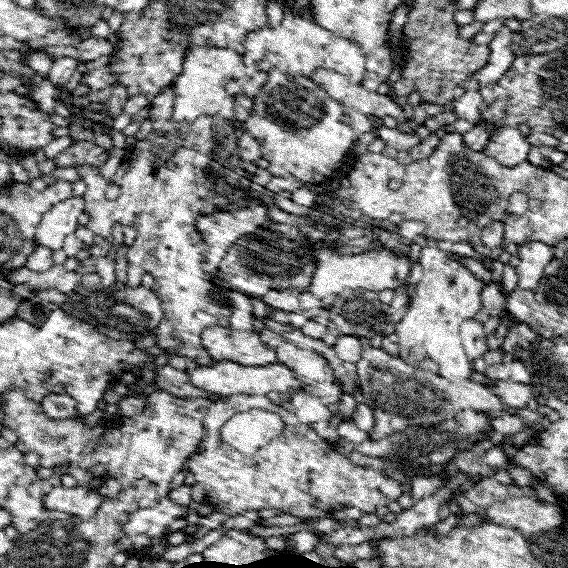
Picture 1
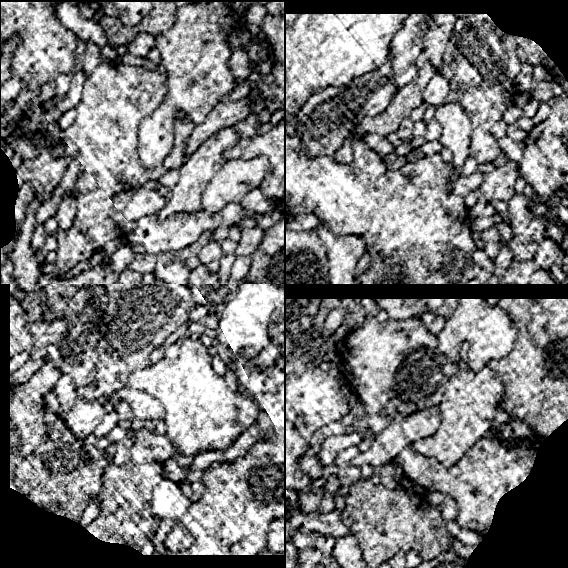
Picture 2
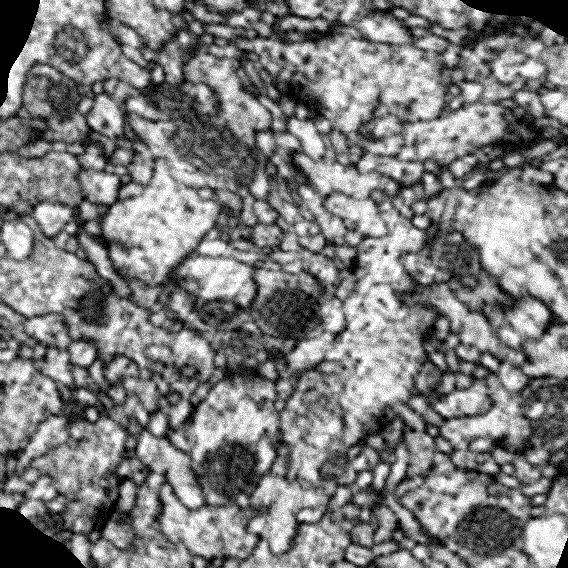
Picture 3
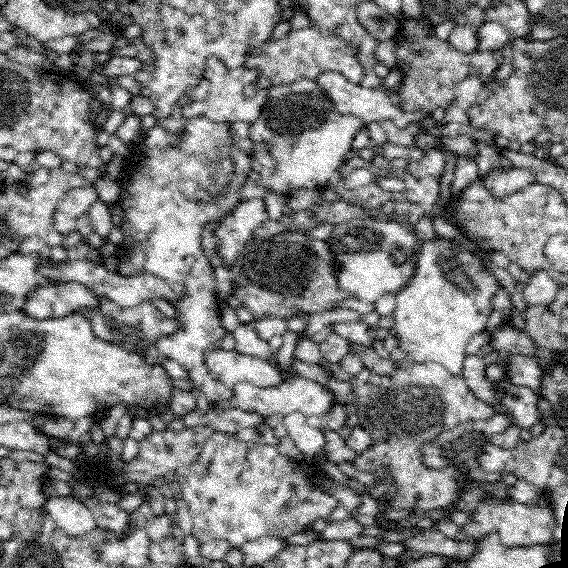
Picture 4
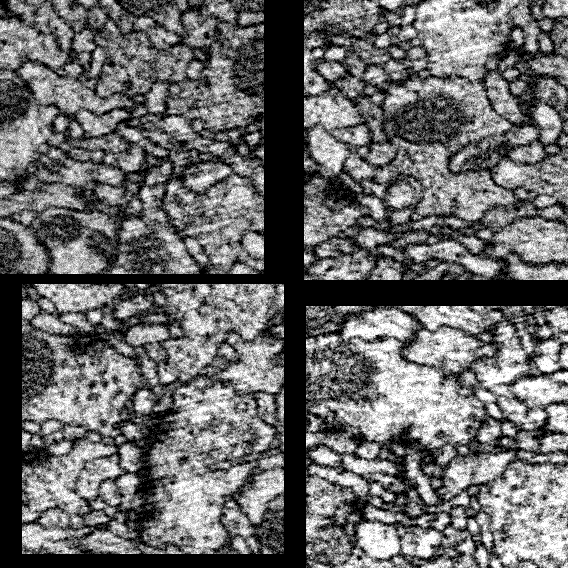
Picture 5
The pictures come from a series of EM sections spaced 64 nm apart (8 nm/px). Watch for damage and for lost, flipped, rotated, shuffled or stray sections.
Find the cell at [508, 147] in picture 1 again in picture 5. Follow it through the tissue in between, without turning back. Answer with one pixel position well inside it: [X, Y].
[200, 178]

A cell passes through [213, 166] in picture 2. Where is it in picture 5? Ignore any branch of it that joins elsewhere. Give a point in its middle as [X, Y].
[332, 111]

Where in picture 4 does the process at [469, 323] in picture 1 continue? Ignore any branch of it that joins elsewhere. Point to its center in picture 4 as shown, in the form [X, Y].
[473, 369]

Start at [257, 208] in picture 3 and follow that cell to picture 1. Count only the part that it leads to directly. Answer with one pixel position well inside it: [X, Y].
[348, 349]

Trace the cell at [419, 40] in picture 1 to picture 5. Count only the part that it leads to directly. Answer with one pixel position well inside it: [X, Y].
[132, 66]

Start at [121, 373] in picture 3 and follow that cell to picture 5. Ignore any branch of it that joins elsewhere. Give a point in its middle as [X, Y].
[131, 162]

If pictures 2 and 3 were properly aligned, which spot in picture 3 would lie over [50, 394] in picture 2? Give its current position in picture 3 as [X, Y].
[120, 82]

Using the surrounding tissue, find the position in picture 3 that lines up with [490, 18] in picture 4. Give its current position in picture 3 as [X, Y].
[10, 494]

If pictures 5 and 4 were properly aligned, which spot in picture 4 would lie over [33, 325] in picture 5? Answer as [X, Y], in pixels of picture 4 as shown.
[11, 56]

